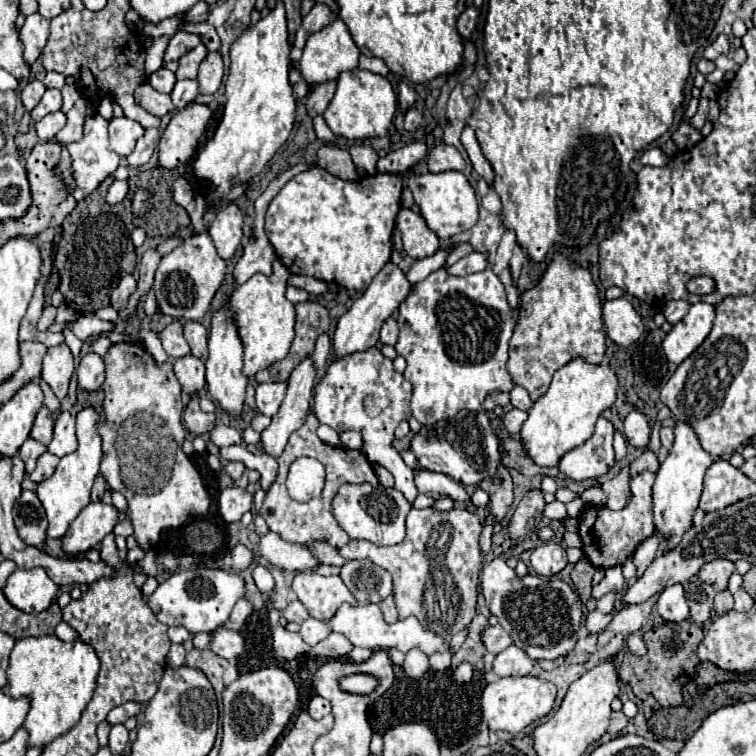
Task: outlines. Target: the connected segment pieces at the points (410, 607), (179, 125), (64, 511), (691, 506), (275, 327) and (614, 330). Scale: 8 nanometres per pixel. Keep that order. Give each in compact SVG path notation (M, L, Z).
M454 507L450 511L436 511L436 509L412 509L406 519L406 539L394 547L376 547L368 541L348 541L340 555L344 559L370 559L372 563L386 569L394 579L394 599L400 619L410 615L418 617L426 629L432 629L442 635L450 635L466 627L472 617L476 615L476 585L478 573L482 567L482 553L478 545L478 537L482 533L480 519L464 507Z
M190 103L172 115L168 127L164 129L158 143L158 161L164 169L176 169L178 165L188 163L194 155L198 141L206 129L212 111L206 105Z
M84 409L76 417L76 437L78 437L78 449L70 455L64 455L54 471L52 477L38 483L38 499L42 501L48 517L48 539L64 537L68 531L68 525L76 519L76 515L90 503L90 489L98 475L98 467L102 461L102 447L98 437L98 411L96 409Z
M676 421L674 425L674 445L660 465L656 473L654 483L654 525L658 529L658 535L668 543L668 547L676 547L684 535L684 531L692 525L692 515L698 509L698 501L702 495L702 479L708 471L708 465L712 465L716 457L712 457L708 451L700 447L700 441L696 437L696 431L684 423Z
M276 259L272 263L272 275L256 273L246 283L238 285L230 295L230 307L236 311L236 325L244 345L244 369L246 377L254 377L268 365L284 359L294 341L294 305L284 297L288 269Z
M626 299L606 301L602 307L602 319L604 319L606 335L620 347L630 347L644 333L640 315Z

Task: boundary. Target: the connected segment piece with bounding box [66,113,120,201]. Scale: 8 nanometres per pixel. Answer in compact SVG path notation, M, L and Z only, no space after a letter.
M92 113L92 115L86 117L84 137L76 143L66 145L66 149L70 151L70 159L72 159L72 175L74 175L72 197L76 201L82 201L84 197L92 195L96 191L96 187L108 175L112 175L112 171L116 171L116 167L120 163L120 157L116 157L116 153L112 153L110 147L108 147L108 121L104 121L98 113Z

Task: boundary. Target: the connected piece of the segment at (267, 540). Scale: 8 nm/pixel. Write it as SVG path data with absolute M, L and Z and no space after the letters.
M272 531L260 537L259 555L266 557L270 565L286 571L306 571L318 563L308 547L286 543Z

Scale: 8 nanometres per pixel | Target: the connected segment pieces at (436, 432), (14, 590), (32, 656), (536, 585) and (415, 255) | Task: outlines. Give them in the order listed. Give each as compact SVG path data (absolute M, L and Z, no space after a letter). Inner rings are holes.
M460 411L452 419L444 419L436 425L424 425L418 433L412 435L410 449L416 455L422 469L444 473L464 485L478 485L480 481L488 479L490 475L494 475L500 463L498 439L484 411Z
M42 567L16 569L4 585L4 597L20 611L40 613L56 599L58 585L46 575Z
M44 635L44 637L24 637L18 639L12 653L10 653L10 667L8 667L8 695L10 697L24 697L28 695L32 699L30 711L26 715L24 727L30 733L28 745L48 745L52 739L64 735L70 727L74 727L80 719L82 709L92 699L94 687L96 687L96 675L100 669L100 661L96 657L96 651L92 645L76 639L76 641L62 641L56 635Z
M496 557L482 567L480 587L482 587L482 595L486 597L486 605L492 611L492 615L498 617L498 623L512 637L514 645L524 649L528 653L528 657L532 657L536 661L538 659L556 659L560 655L566 655L576 645L580 619L582 619L582 601L574 593L574 589L570 585L566 585L564 581L556 581L550 577L538 577L538 575L526 575L524 579L518 579L514 569L510 569L504 563L504 559Z
M402 209L396 219L396 227L402 233L404 251L412 259L424 259L438 251L440 243L436 235L428 229L424 217L420 213L414 213L410 209Z

